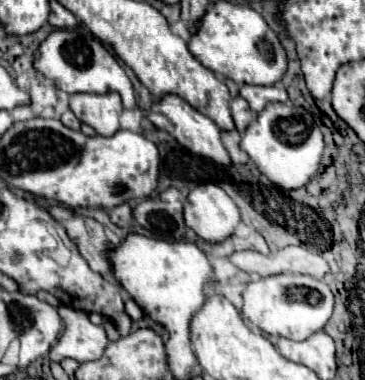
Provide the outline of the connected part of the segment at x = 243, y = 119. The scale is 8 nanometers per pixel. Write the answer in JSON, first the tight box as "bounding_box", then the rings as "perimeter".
{"bounding_box":[233,95,253,133],"perimeter":[[[237,95],[235,99],[233,99],[233,121],[235,121],[235,125],[237,125],[237,131],[239,133],[243,133],[245,129],[247,129],[247,125],[253,121],[253,111],[249,109],[249,103],[241,97],[241,95]]]}

